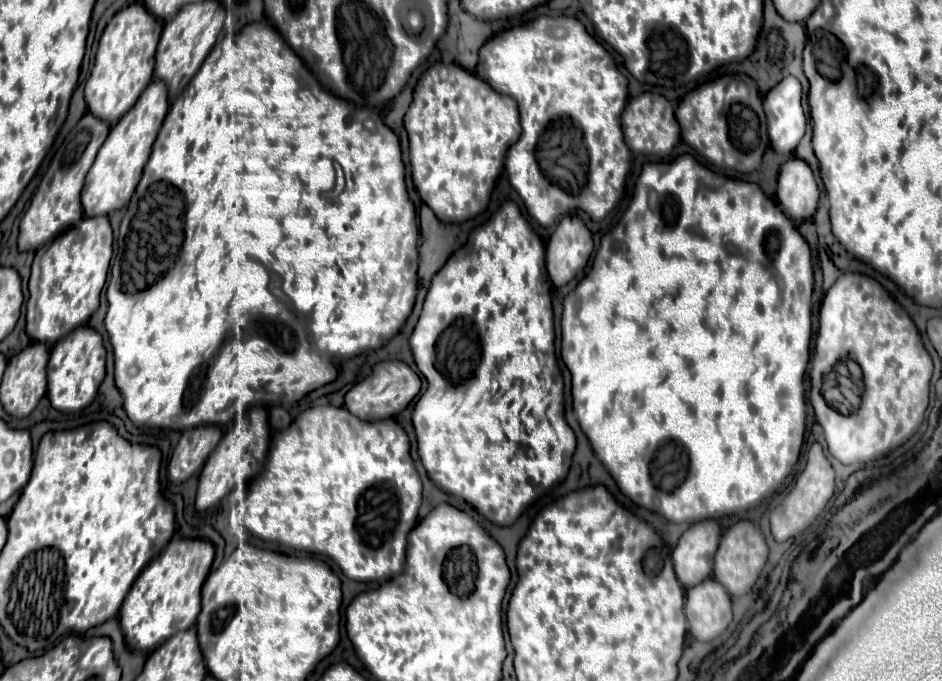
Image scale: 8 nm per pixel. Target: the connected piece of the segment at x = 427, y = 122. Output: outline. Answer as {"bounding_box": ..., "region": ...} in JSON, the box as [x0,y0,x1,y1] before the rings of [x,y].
{"bounding_box":[405,62,521,222],"region":[[[435,62],[433,68],[429,66],[421,74],[413,90],[413,102],[405,114],[405,128],[409,134],[413,182],[421,200],[427,202],[427,206],[431,206],[437,218],[443,222],[463,222],[485,210],[493,184],[503,168],[503,156],[521,134],[517,104],[513,104],[509,96],[493,92],[493,88],[489,88],[489,84],[485,84],[481,78],[453,62],[449,66]]]}

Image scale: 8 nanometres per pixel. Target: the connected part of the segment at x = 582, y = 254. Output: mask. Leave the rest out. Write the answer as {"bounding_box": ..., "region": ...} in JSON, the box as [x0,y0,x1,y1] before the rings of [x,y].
{"bounding_box":[545,216,593,288],"region":[[[565,216],[565,220],[555,226],[545,246],[545,260],[551,282],[559,288],[581,274],[591,252],[593,238],[585,222],[579,216]]]}

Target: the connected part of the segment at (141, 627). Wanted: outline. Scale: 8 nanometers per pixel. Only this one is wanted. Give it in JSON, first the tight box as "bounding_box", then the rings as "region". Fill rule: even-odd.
{"bounding_box":[119,540,213,652],"region":[[[171,540],[171,544],[143,568],[119,610],[119,622],[129,648],[153,652],[175,632],[195,624],[201,610],[201,586],[209,574],[213,554],[213,544],[207,540]]]}

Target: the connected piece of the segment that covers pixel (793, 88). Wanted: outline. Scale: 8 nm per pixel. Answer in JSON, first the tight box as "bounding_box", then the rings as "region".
{"bounding_box":[763,76,807,156],"region":[[[785,76],[781,84],[771,88],[763,98],[771,146],[777,152],[791,156],[805,134],[807,118],[801,106],[801,82],[795,76]]]}

